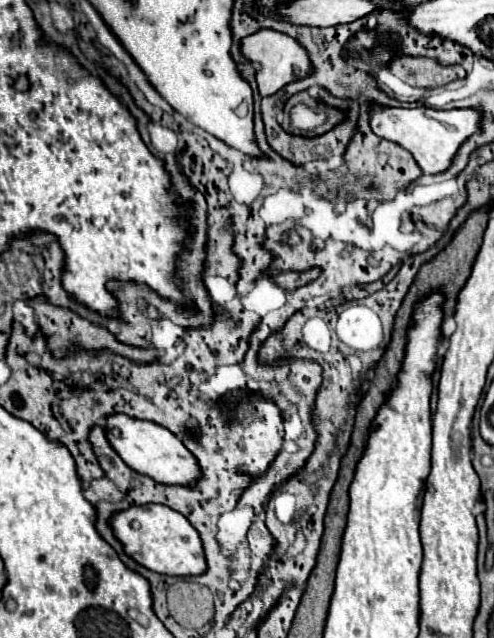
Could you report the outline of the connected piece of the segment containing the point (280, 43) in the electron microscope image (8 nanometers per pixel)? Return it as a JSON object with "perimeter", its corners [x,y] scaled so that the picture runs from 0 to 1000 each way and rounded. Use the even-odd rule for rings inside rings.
{"perimeter":[[[526,47],[510,56],[502,56],[490,69],[490,85],[526,103],[518,125],[522,125],[530,150],[551,150],[567,138],[575,138],[579,132],[628,119],[636,110],[628,88],[623,88],[623,78],[591,56],[571,53],[571,50],[555,50],[555,47]]]}

